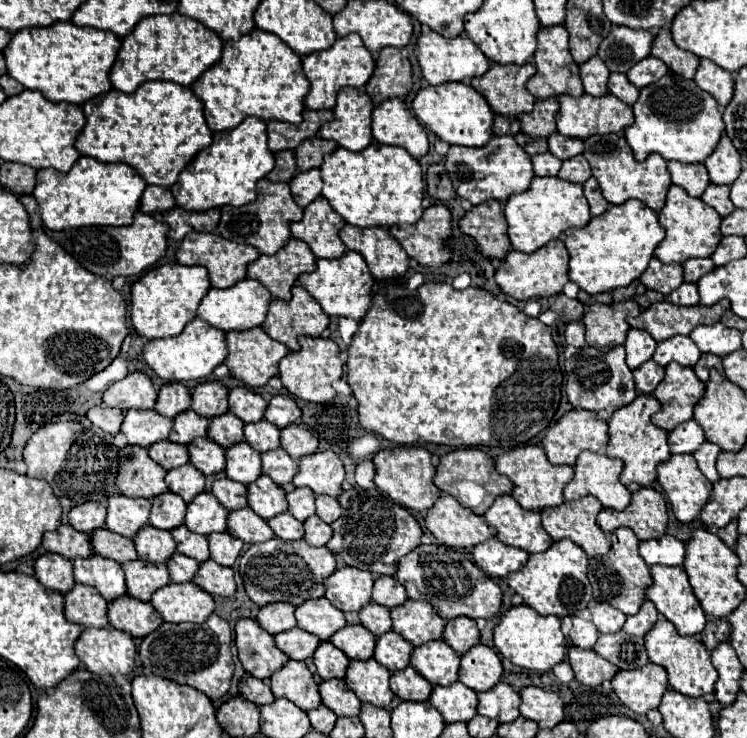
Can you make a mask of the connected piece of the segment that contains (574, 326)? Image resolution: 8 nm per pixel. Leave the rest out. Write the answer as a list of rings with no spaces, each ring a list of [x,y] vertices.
[[[570,322],[566,326],[566,342],[576,346],[576,348],[584,348],[586,346],[584,334],[586,334],[586,328],[584,328],[582,322]]]

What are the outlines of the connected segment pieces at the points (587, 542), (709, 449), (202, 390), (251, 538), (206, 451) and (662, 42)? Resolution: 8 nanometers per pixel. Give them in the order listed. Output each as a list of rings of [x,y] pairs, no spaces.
[[[584,496],[574,502],[564,502],[556,508],[544,508],[542,524],[544,530],[554,538],[570,538],[584,552],[594,558],[610,552],[610,536],[606,536],[596,526],[596,516],[602,510],[602,504],[594,496]]]
[[[706,442],[706,444],[702,444],[702,448],[694,454],[694,458],[696,458],[702,474],[704,474],[710,482],[718,482],[718,480],[720,480],[720,474],[718,474],[718,470],[716,470],[716,458],[718,458],[720,452],[722,452],[722,450],[720,450],[716,444]]]
[[[200,382],[192,390],[192,410],[204,418],[228,412],[228,388],[222,382]]]
[[[242,508],[228,514],[228,534],[244,540],[246,544],[266,542],[274,538],[274,532],[266,524],[266,520],[256,516],[252,508]]]
[[[198,438],[188,446],[190,464],[194,464],[202,474],[218,474],[226,468],[224,448],[214,444],[210,438]]]
[[[660,30],[658,36],[654,38],[654,46],[652,46],[652,56],[660,58],[674,74],[690,80],[700,64],[700,58],[678,48],[670,36],[668,30]]]

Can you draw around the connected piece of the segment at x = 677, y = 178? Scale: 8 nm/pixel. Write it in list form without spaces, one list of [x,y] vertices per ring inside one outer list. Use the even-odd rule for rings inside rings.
[[[670,160],[668,170],[672,176],[672,184],[684,188],[694,198],[700,198],[702,192],[710,184],[710,178],[708,178],[704,164],[678,164],[678,162]]]

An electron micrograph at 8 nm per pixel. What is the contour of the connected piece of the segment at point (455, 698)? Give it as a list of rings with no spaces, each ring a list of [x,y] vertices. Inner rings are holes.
[[[454,682],[450,686],[434,686],[430,704],[446,722],[470,722],[476,716],[478,696],[462,682]]]

